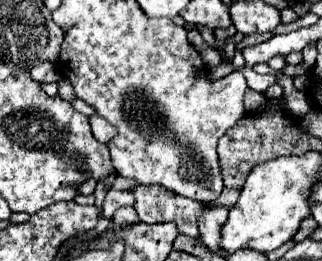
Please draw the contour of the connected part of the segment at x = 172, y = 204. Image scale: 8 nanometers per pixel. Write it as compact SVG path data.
M148 184L138 186L132 190L136 196L136 214L146 224L158 224L158 222L176 222L178 230L186 236L198 238L198 226L196 226L196 214L200 210L200 204L196 200L178 196L160 184Z

